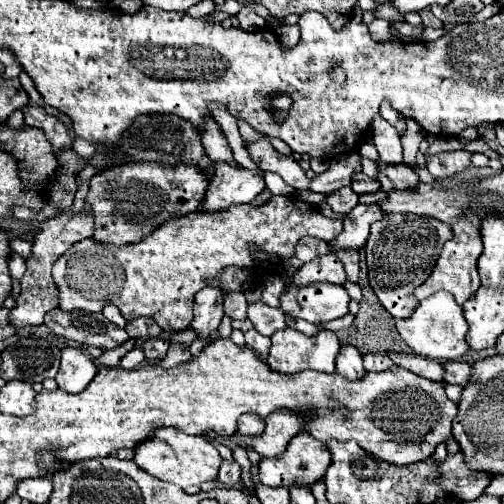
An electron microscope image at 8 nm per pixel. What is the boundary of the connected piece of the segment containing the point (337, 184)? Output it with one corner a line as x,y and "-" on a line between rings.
347,153
347,155
341,155
337,159
331,161
329,169
321,175
317,175
313,181
311,181
311,191
317,191
317,193
333,193
341,187
347,187
351,185
351,179
355,173
361,171
361,155
359,153

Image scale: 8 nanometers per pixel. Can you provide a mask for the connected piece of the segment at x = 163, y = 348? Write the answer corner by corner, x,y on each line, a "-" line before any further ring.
157,337
157,339
143,343
143,353
149,361
161,361
167,355
167,349
169,349
169,343
163,337

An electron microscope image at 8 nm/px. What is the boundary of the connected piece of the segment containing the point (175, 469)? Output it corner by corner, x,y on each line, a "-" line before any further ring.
159,427
153,431
153,435
145,441
141,441
135,449
133,461
153,477
161,481
175,483
179,487
189,487
189,485
201,485
203,481
215,479
219,465
221,465
221,455
219,451
207,443
203,437
197,435
187,435
181,429
173,427

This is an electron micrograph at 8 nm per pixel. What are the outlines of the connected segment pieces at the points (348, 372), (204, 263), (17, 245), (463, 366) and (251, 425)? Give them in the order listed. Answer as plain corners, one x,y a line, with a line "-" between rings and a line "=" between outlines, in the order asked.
343,345
337,357
337,373
347,377
349,381
359,381
365,377
365,367
363,367
363,355
351,347
351,345
=
277,195
271,197
265,205
233,205
231,209
219,213
193,211
187,217
171,219
163,223
153,235
145,237
137,245
127,247
111,247
101,245
93,239
77,241
67,253
63,253
53,265
53,279
59,287
59,307
63,311
83,309
83,311
101,311
105,303
115,303
127,321
133,321
141,315
153,317
163,331
185,331
193,321
193,297
199,289
211,285
223,289
221,275
225,267
235,265
241,269
249,269
251,273
271,273
277,265
269,261
259,261
251,251
255,245
265,255
275,255
281,261
287,261
295,255
295,243
303,237
321,237
325,241
333,241
343,231
343,223
335,219
327,219
313,205
301,201
295,195
=
11,237
9,241
10,241
10,245
12,249
14,249
16,253
18,253
24,259
29,257
30,252
31,252
31,247
32,247
31,242
24,240
24,239
14,240
14,237
=
447,361
445,367
445,381
451,385
465,387
471,381
471,365
465,361
=
245,413
243,417
239,417
239,427
237,427
239,435
257,437
263,433
263,429
265,429
265,423
255,413

